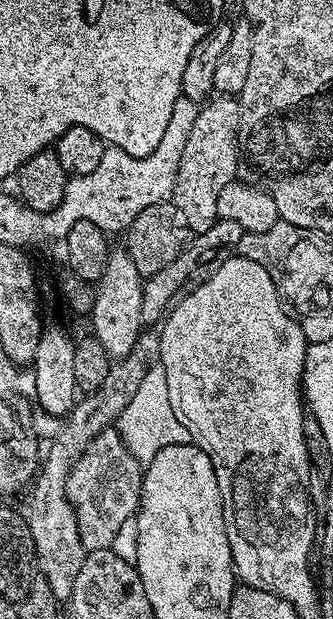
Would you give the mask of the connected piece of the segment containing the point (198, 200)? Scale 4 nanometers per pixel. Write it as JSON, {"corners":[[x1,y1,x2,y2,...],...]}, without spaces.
{"corners":[[209,98,200,107,198,117,194,117,194,129,190,129,182,161,178,161,176,184,171,197,171,202,182,209,182,217,186,217,186,225,193,233,215,225,218,218,218,196,222,189,226,189,226,185,237,178,239,133,240,105,235,98]]}

